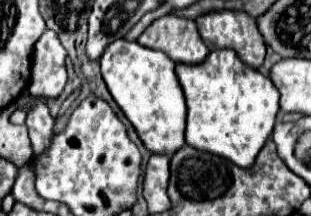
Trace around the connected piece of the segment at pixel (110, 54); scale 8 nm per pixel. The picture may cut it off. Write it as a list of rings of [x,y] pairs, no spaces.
[[[116,39],[102,53],[100,71],[110,95],[124,111],[126,119],[134,125],[148,151],[174,155],[182,145],[186,145],[186,101],[174,73],[174,61],[168,55],[156,49],[142,47],[136,41]]]

